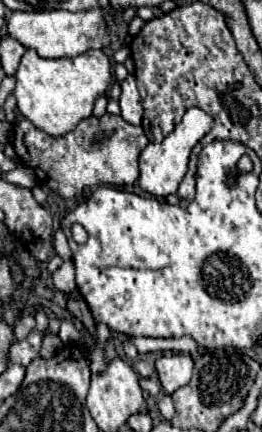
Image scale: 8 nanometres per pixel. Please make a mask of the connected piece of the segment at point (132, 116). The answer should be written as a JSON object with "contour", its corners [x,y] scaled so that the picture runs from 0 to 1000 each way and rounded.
{"contour":[[[485,174],[485,183],[462,192],[462,229],[454,229],[454,243],[462,243],[462,271],[485,285],[538,289],[546,252],[538,252],[538,225],[531,225],[531,211],[523,211],[515,178],[508,174]]]}

